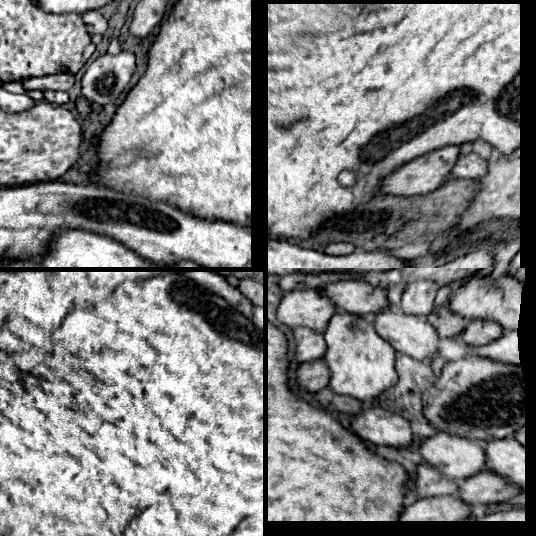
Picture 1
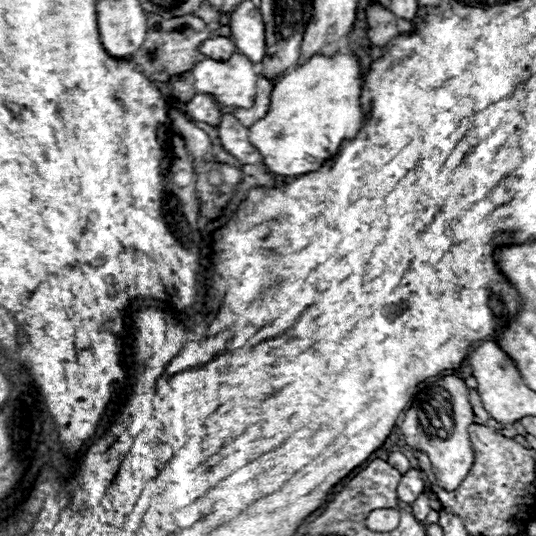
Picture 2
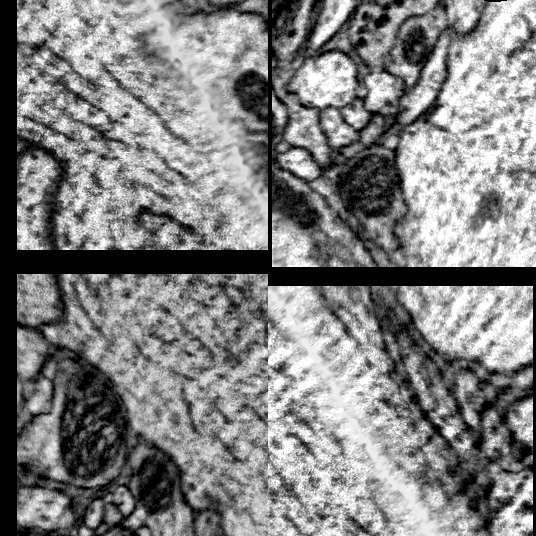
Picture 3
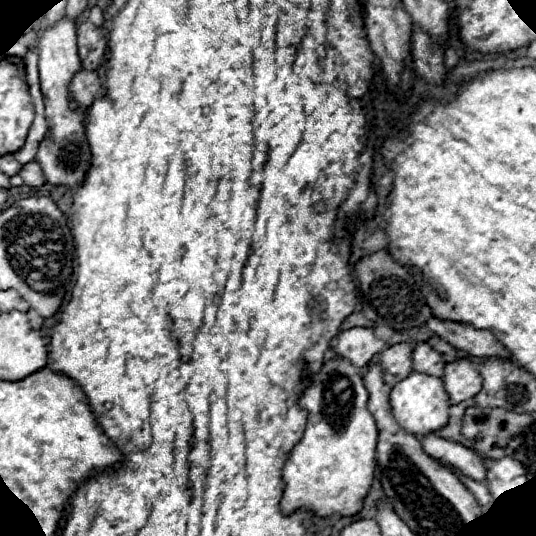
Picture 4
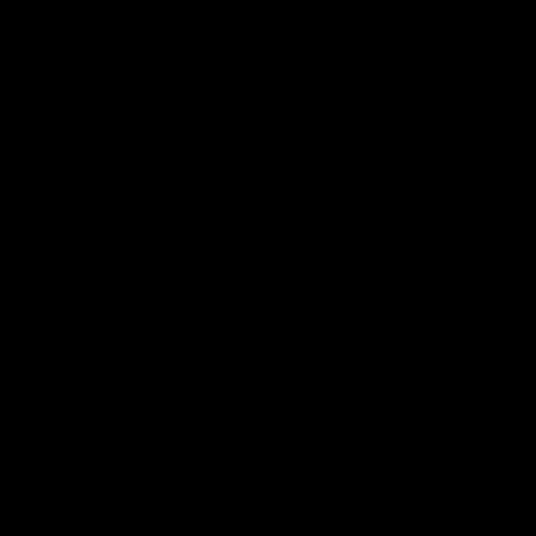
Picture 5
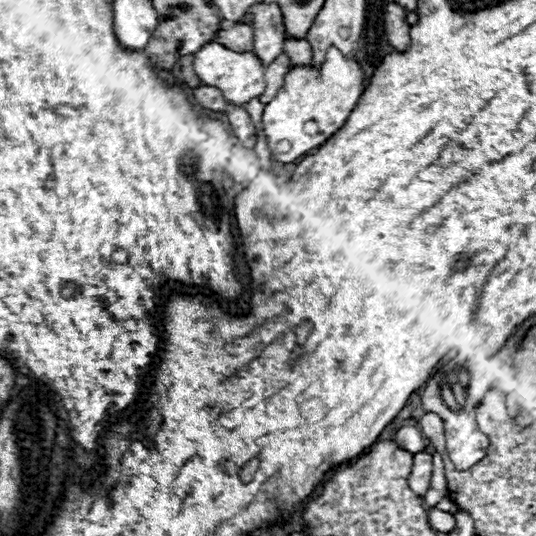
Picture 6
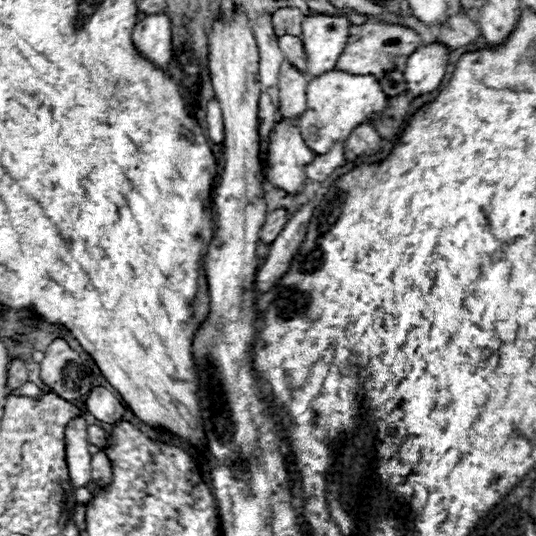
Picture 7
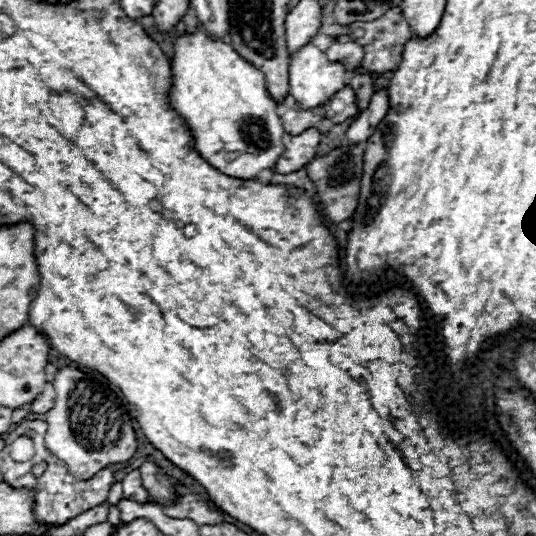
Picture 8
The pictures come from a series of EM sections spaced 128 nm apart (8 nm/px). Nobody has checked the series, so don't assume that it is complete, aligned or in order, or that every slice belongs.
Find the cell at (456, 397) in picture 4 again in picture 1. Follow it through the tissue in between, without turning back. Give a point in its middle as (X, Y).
(420, 297)

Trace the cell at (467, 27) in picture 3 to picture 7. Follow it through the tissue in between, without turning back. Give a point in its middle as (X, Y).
(427, 65)

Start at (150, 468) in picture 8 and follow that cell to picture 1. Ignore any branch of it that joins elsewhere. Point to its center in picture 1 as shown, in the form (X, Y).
(58, 98)

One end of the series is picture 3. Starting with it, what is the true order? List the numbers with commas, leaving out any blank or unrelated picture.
3, 4, 8, 2, 6, 7, 1

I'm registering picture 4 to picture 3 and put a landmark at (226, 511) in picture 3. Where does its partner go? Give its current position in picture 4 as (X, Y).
(130, 98)

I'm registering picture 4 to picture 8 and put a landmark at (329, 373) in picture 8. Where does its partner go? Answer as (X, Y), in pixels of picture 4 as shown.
(252, 147)

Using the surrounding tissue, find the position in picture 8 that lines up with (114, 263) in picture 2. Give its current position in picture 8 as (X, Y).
(428, 264)

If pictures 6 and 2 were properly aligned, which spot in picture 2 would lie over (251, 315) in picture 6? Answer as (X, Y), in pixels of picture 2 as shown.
(230, 350)

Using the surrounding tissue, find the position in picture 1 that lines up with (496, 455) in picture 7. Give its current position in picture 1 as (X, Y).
(32, 497)

